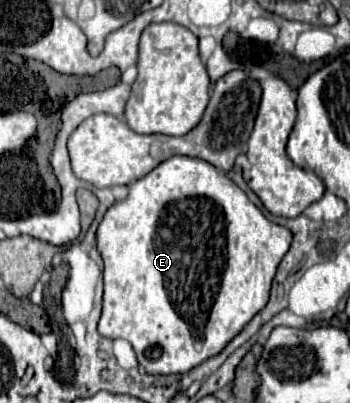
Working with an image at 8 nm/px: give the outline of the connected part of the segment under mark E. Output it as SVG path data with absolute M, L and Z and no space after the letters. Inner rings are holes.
M182 155L170 157L170 159L162 161L158 167L154 167L142 179L130 183L128 197L114 203L112 207L108 207L104 219L98 225L96 243L98 243L100 257L104 261L104 307L102 307L102 317L98 321L98 333L108 339L130 341L134 347L134 353L138 357L138 363L150 375L186 373L192 367L204 363L206 359L218 355L230 343L230 339L234 339L234 335L238 335L246 327L246 323L250 323L250 319L258 311L262 311L262 307L268 303L276 269L278 269L282 257L286 255L286 251L290 249L290 241L292 241L292 233L286 227L268 221L264 217L264 213L246 197L246 193L226 173L218 171L214 165L210 165L208 161L202 161L202 159L182 157Z

